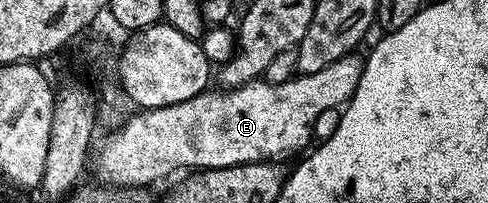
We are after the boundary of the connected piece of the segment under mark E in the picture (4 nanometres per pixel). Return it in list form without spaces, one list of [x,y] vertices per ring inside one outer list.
[[[351,54],[324,66],[324,70],[295,75],[288,82],[267,84],[259,78],[239,88],[201,92],[188,102],[135,111],[135,116],[103,138],[98,153],[92,156],[92,172],[103,185],[147,187],[183,170],[281,161],[281,156],[311,147],[314,123],[324,110],[341,109],[350,103],[363,67],[363,57]]]

